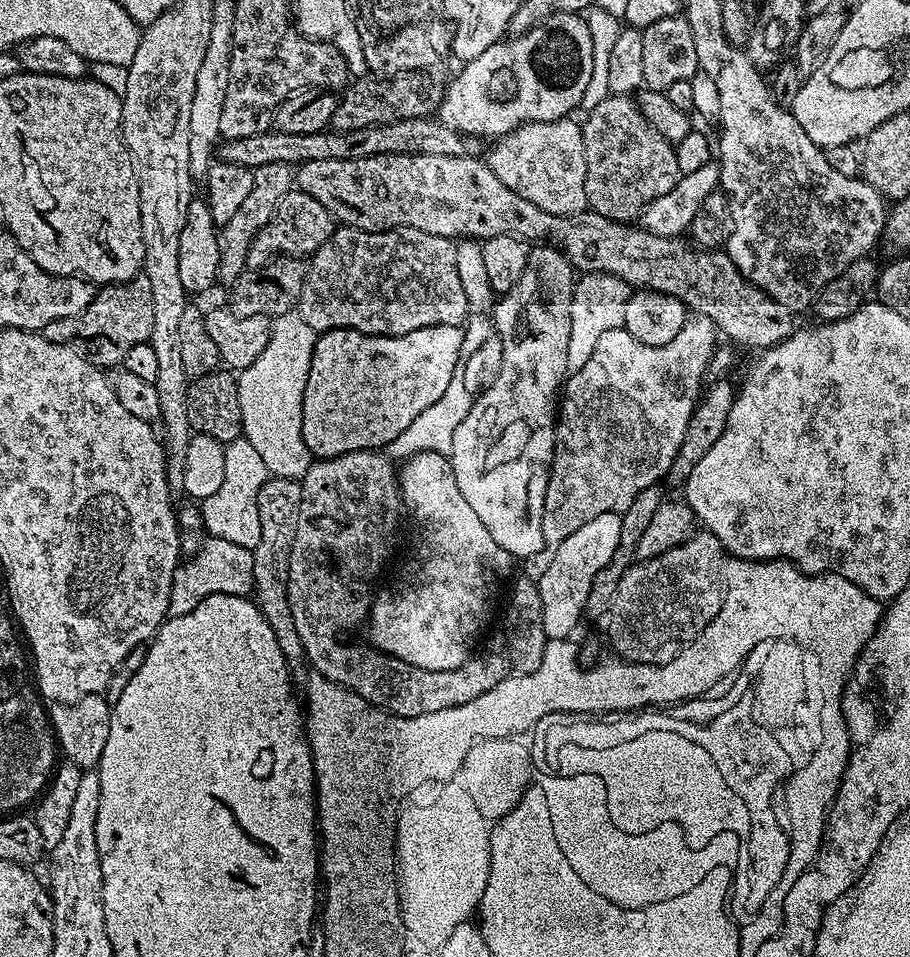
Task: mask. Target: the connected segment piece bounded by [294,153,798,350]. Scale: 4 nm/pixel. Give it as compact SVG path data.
M415 153L358 157L350 158L349 160L335 160L334 158L329 158L325 161L306 161L295 169L294 184L299 191L310 194L310 198L322 202L322 206L326 206L326 210L330 210L333 221L339 222L341 225L349 228L357 228L359 232L385 232L391 228L413 228L414 230L426 230L426 234L438 234L439 236L449 238L471 238L477 242L483 242L495 236L519 236L520 239L525 242L543 242L545 245L555 246L559 248L565 258L572 263L572 267L577 273L605 272L611 276L622 278L626 283L631 284L633 289L661 292L662 294L670 294L674 298L678 298L684 303L685 308L691 310L695 315L705 316L714 321L719 335L721 337L729 336L729 338L733 340L733 342L731 341L733 345L741 344L744 348L756 348L755 350L772 348L773 345L778 342L790 338L798 327L798 321L792 317L795 316L793 309L782 306L782 302L770 298L770 294L766 294L761 288L750 283L734 266L734 262L728 257L727 251L702 248L678 236L663 236L662 234L647 232L642 226L629 226L627 223L619 220L611 220L591 210L585 211L582 218L575 216L555 216L546 210L542 210L538 206L534 206L534 202L526 202L526 198L522 198L522 194L514 194L514 190L510 190L510 186L506 186L506 182L502 182L502 178L498 178L498 174L494 174L494 170L490 170L490 166L487 162L480 158L466 156L452 157L446 154Z

